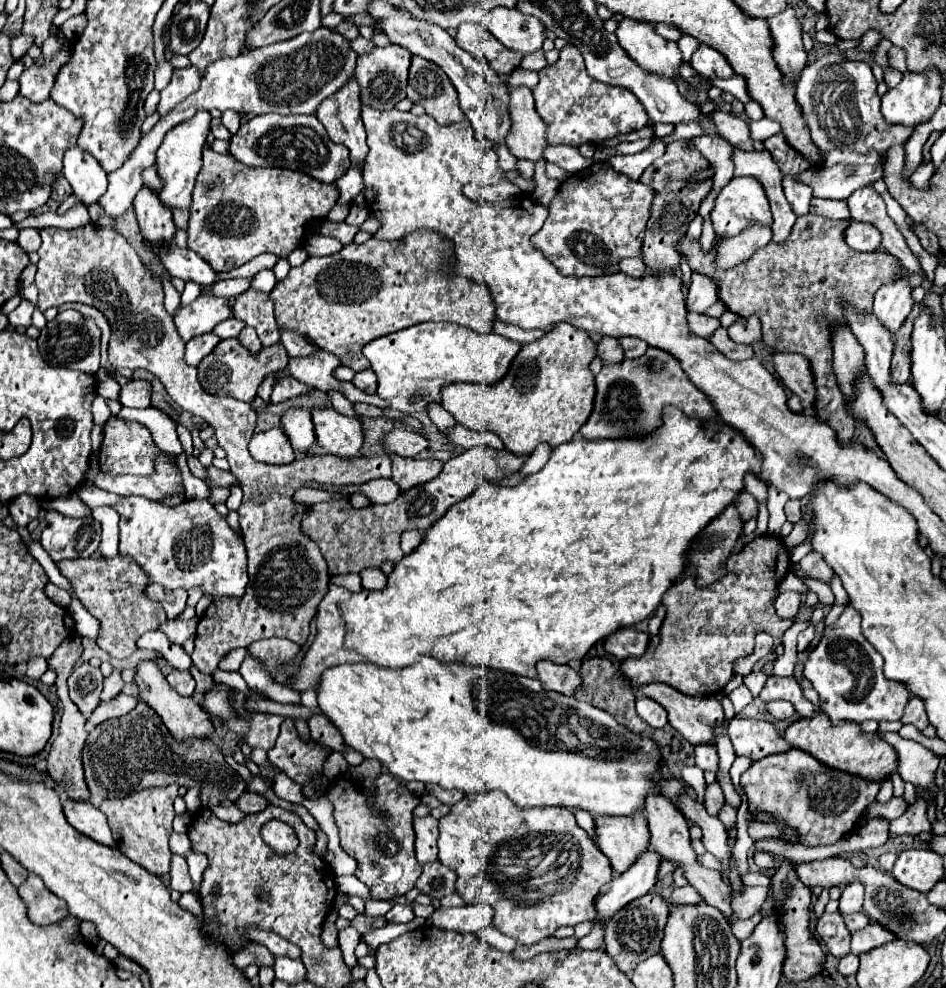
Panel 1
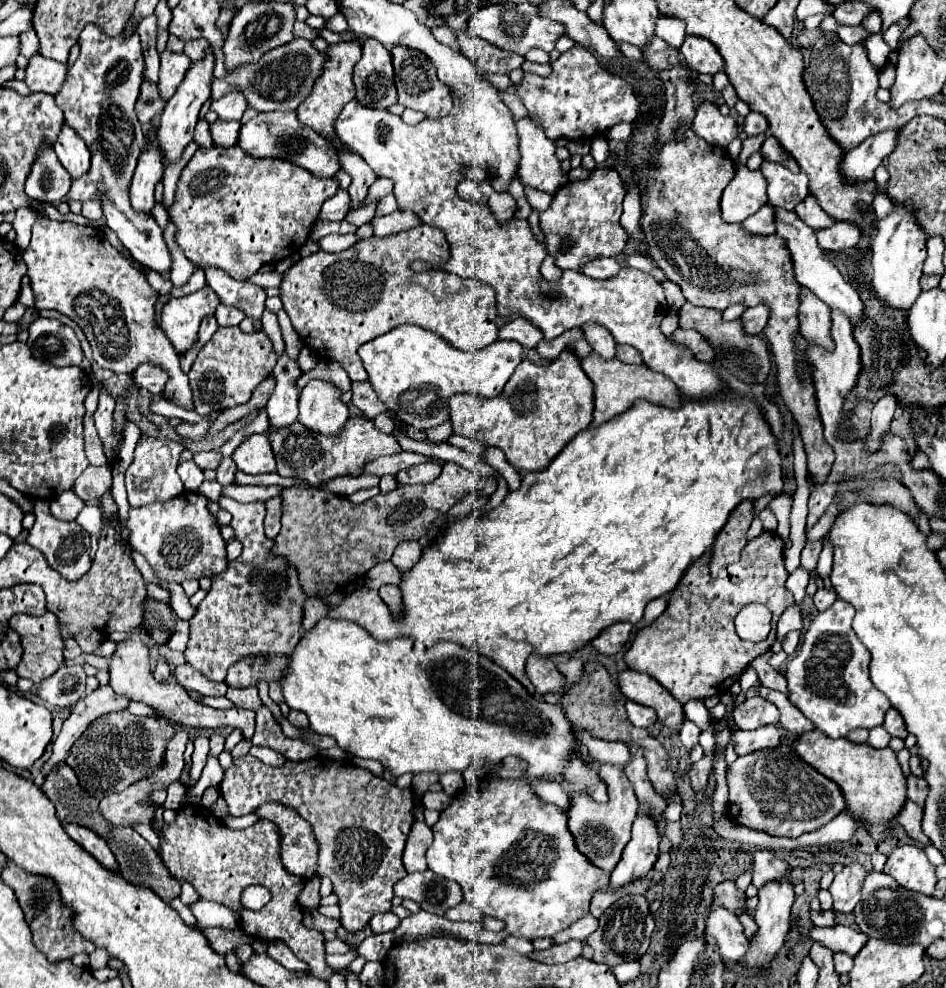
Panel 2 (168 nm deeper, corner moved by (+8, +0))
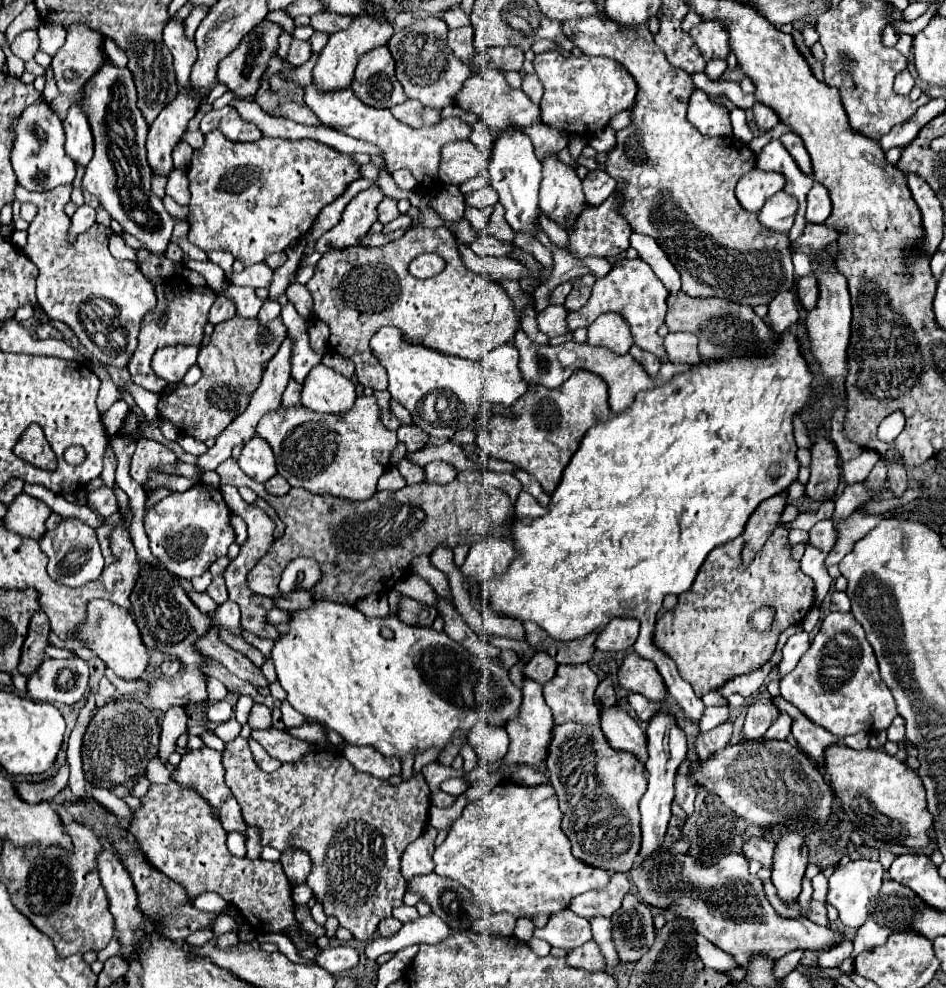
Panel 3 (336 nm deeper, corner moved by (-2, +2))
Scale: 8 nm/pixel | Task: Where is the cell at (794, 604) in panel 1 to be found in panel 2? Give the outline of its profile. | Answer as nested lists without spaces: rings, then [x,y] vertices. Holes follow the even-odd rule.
[[[746,605],[736,615],[736,633],[746,641],[762,641],[770,633],[770,611],[764,605]]]

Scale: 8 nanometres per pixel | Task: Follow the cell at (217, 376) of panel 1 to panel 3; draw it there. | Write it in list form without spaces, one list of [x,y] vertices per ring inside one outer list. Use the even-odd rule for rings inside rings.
[[[234,317],[214,327],[210,343],[202,347],[198,355],[198,365],[202,369],[200,381],[190,387],[178,387],[172,395],[160,399],[160,415],[174,421],[184,433],[200,441],[218,437],[228,427],[228,423],[246,409],[250,395],[262,379],[266,363],[274,357],[274,353],[286,339],[286,327],[280,317],[266,327],[264,335],[262,331],[264,329],[256,319],[242,317]]]

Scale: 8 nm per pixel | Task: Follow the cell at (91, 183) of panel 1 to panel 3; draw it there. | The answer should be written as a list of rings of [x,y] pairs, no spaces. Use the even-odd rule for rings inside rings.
[[[74,103],[64,119],[64,131],[66,131],[66,153],[76,163],[86,167],[94,155],[94,143],[92,143],[92,131],[88,125],[86,115],[82,109]]]

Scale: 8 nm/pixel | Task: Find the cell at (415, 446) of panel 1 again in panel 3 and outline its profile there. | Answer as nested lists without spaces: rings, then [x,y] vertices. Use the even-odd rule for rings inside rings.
[[[364,395],[344,415],[316,413],[302,405],[290,409],[280,407],[260,419],[256,435],[270,443],[278,473],[292,487],[352,501],[366,501],[376,493],[378,477],[388,469],[390,453],[398,443],[396,431],[382,425],[376,399]]]

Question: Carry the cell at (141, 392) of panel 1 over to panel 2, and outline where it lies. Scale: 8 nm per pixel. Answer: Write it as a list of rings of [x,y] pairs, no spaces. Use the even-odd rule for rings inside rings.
[[[142,363],[136,371],[134,371],[134,381],[138,387],[148,389],[152,395],[162,395],[166,383],[168,383],[170,375],[166,369],[152,365],[152,363]]]

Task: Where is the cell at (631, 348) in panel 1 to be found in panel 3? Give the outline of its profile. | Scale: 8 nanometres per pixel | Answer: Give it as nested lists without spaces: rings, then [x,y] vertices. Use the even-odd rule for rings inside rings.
[[[632,345],[630,347],[630,355],[646,369],[646,373],[650,375],[650,377],[656,377],[658,375],[658,369],[660,369],[660,361],[654,357],[654,355],[650,355],[650,353],[646,353],[646,351],[642,351],[640,347],[636,347],[636,345]]]

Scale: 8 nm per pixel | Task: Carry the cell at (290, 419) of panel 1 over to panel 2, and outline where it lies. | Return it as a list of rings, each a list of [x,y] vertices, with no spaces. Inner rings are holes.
[[[282,353],[276,361],[276,367],[272,371],[272,377],[276,379],[276,387],[272,397],[266,403],[266,411],[270,417],[270,423],[276,427],[292,425],[292,421],[298,419],[298,389],[296,381],[300,379],[302,371],[294,359],[288,357],[288,353]]]

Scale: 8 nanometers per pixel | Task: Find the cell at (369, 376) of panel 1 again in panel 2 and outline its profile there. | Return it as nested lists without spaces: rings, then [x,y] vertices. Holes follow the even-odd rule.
[[[352,383],[352,403],[368,417],[374,419],[380,413],[386,413],[388,407],[380,401],[378,393],[370,383]]]

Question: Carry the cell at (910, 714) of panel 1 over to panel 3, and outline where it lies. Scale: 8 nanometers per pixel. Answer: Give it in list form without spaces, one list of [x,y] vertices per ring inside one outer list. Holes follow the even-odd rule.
[[[898,715],[894,721],[892,721],[892,725],[888,727],[888,739],[890,741],[896,741],[898,745],[910,745],[910,747],[914,747],[914,743],[910,743],[908,739],[906,739],[906,735],[904,735],[904,723],[902,723],[902,717]]]

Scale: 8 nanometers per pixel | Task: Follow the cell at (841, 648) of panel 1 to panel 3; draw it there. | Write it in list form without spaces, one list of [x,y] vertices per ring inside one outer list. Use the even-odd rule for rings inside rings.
[[[832,611],[824,617],[810,649],[802,655],[798,665],[780,679],[780,695],[838,739],[858,731],[884,731],[898,715],[894,697],[878,675],[872,645],[850,611]]]

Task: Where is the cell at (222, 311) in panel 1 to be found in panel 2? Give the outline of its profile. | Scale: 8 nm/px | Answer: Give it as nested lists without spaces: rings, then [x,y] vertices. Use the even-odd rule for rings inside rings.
[[[202,287],[186,297],[170,299],[162,311],[162,329],[178,355],[188,351],[198,339],[198,325],[208,315],[214,313],[220,299],[212,289]]]

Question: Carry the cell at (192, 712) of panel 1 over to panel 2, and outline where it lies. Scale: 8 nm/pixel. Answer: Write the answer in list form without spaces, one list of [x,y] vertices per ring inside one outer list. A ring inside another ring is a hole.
[[[132,633],[128,639],[118,641],[116,651],[110,659],[110,685],[118,695],[132,697],[134,701],[142,701],[146,705],[152,705],[156,713],[164,719],[168,719],[171,726],[177,727],[180,724],[196,729],[216,729],[219,727],[238,727],[242,729],[244,737],[250,739],[254,733],[254,711],[252,709],[212,709],[206,705],[200,705],[194,701],[180,685],[175,682],[158,683],[150,673],[150,661],[148,661],[148,645],[142,639],[140,633]]]

